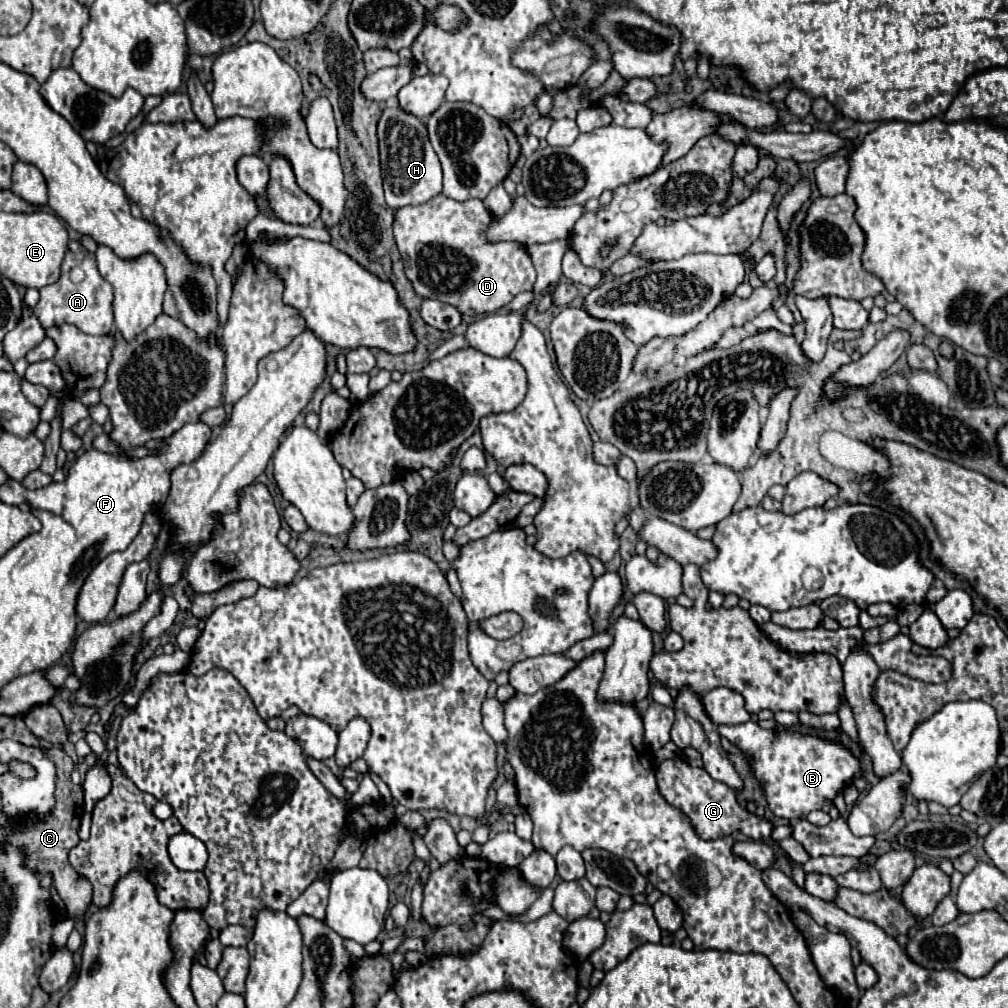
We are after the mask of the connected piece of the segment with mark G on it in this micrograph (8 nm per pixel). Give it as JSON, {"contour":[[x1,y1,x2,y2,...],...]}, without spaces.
{"contour":[[683,756,661,762,661,766,657,768,657,788,673,808,689,816,695,834,703,840,717,840,723,836,731,836,733,832,741,832,751,840,771,838,773,824,769,820,757,818,749,810,741,808,735,792,729,786,713,780,703,768,693,768]]}

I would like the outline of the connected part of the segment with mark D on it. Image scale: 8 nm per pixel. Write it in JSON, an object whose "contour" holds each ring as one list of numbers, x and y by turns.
{"contour":[[437,194,419,206,405,206,395,212,395,224,393,224,395,242,403,256,407,278,411,280,419,296,451,304,461,314,483,316,503,308,519,292,533,288,535,268,531,264,527,250,521,244,507,244,507,242,487,244,487,240,483,240,483,228,487,226,487,220,491,220,491,214,485,210,481,200,455,202,443,194]]}

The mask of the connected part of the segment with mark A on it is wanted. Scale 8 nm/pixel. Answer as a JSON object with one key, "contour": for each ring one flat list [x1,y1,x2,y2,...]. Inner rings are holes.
{"contour":[[71,242,69,244,67,256,65,256,63,266,61,266,61,278,55,284,49,284,49,286,41,288,39,292,41,292,41,300,33,308,33,312,35,312,35,316,39,318,39,322,45,328,59,326,59,324,73,324,85,334,93,334,93,336,109,334,109,330,113,326,113,312,111,312,113,288,99,274,95,256,91,252,87,252,85,246,81,246,79,242],[73,268,81,268,85,272,85,278,81,282,73,282,71,280,69,274,71,274]]}

